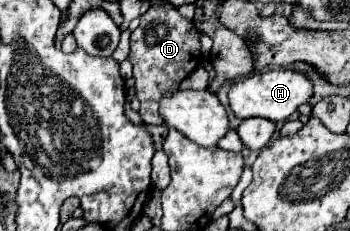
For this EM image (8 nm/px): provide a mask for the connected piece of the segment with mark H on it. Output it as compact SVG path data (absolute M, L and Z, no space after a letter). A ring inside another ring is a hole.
M268 70L254 72L248 78L232 84L228 92L230 108L236 118L266 118L270 122L284 122L290 118L290 114L296 112L300 104L306 104L312 96L312 82L302 74L294 70Z

